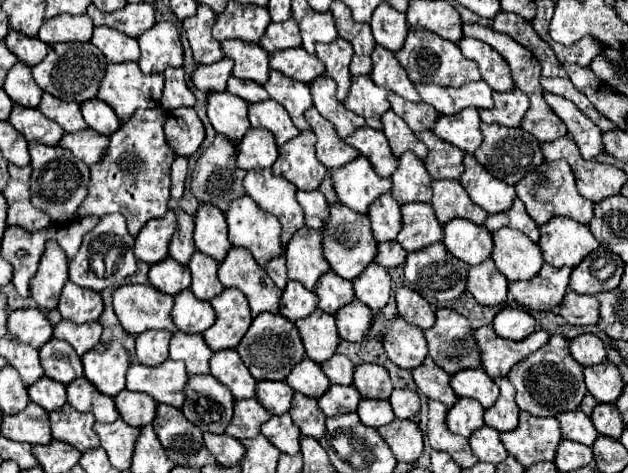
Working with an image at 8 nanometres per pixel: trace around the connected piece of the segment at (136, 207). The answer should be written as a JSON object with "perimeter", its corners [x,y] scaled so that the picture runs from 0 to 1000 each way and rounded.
{"perimeter":[[[256,224],[244,233],[225,233],[205,262],[196,262],[174,296],[174,313],[154,347],[148,347],[139,414],[129,427],[119,465],[132,457],[170,457],[196,452],[202,465],[202,486],[218,499],[221,486],[240,461],[260,461],[269,440],[269,347],[275,338],[275,317],[263,300],[260,283],[263,233]]]}

